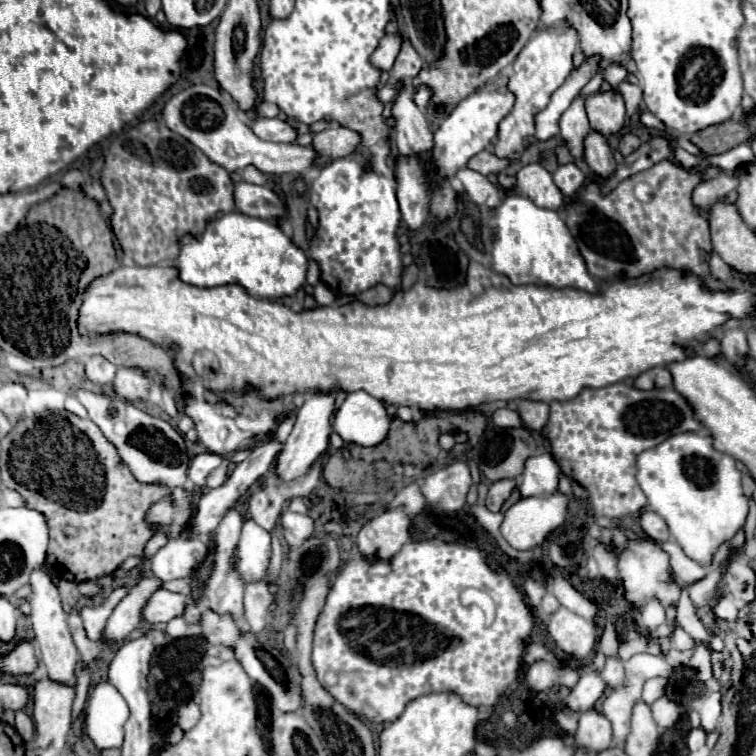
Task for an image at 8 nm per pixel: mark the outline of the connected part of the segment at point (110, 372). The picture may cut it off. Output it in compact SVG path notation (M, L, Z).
M93 355L87 365L85 365L85 375L89 381L93 381L95 385L99 387L105 387L105 385L111 385L113 383L113 377L115 377L115 371L117 367L113 363L109 363L105 357L101 355Z

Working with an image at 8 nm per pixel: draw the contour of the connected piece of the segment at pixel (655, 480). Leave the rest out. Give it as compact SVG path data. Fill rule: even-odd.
M677 433L665 439L661 445L643 451L637 457L637 481L647 497L649 509L665 519L671 535L681 545L685 555L703 567L707 567L717 549L723 543L731 541L735 533L745 525L745 517L749 513L749 499L745 497L741 487L741 471L737 469L733 457L715 451L713 439L707 433Z

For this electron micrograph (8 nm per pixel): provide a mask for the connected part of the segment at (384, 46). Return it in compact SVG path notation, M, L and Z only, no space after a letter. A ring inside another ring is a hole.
M393 33L393 35L385 35L381 39L381 43L377 45L377 49L373 51L373 57L369 61L373 61L373 65L377 65L377 69L381 71L389 71L393 67L393 61L399 53L401 47L401 35Z

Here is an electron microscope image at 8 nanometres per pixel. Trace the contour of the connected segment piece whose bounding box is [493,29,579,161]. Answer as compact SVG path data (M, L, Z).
M543 29L539 33L535 33L529 43L521 49L521 53L517 55L515 63L513 63L513 75L509 77L507 83L507 91L515 95L515 103L513 103L513 113L509 113L509 117L505 117L505 121L501 121L499 129L497 129L497 137L493 141L493 153L501 159L519 159L523 155L523 151L533 143L533 133L535 133L535 115L545 109L545 105L549 103L549 97L553 95L553 91L557 91L565 77L569 77L571 69L573 69L573 51L577 47L577 31L575 29L563 29L563 33L555 31L555 29Z

